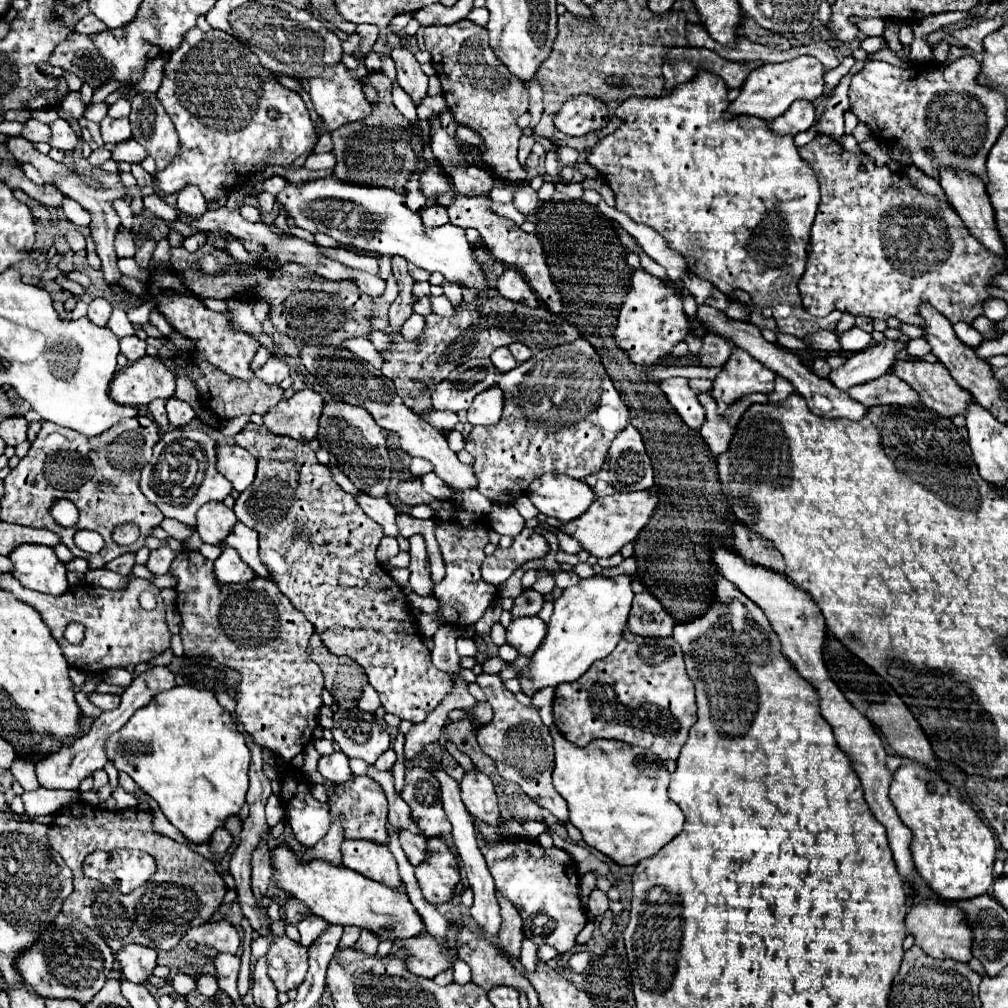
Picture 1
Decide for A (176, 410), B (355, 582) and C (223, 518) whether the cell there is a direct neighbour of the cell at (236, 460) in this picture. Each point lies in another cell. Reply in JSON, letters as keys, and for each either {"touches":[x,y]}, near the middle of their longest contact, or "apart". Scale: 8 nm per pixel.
{"A":"apart","B":{"touches":[256,465]},"C":"apart"}

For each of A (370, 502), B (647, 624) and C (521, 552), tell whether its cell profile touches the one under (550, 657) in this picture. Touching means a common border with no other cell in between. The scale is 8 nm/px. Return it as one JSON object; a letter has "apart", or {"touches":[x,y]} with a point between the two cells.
{"A":"apart","B":{"touches":[630,611]},"C":"apart"}

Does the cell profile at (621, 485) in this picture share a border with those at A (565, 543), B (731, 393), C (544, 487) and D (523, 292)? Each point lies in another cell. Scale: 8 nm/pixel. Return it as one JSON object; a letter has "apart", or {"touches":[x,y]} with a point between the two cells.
{"A":"apart","B":"apart","C":{"touches":[590,488]},"D":"apart"}

